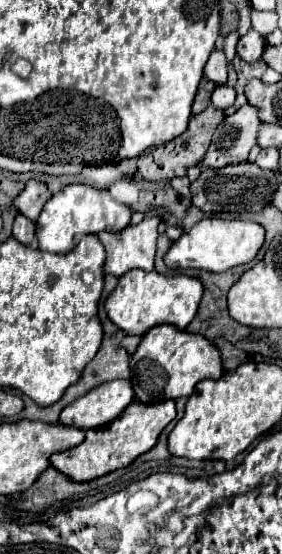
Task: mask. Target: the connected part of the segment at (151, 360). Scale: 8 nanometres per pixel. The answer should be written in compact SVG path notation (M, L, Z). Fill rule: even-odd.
M159 324L143 334L135 354L131 356L129 368L131 368L131 386L135 392L135 400L143 404L161 402L161 398L177 400L181 396L191 396L193 386L199 380L205 378L219 380L223 374L221 354L215 344L211 344L201 334L191 334L171 324Z

